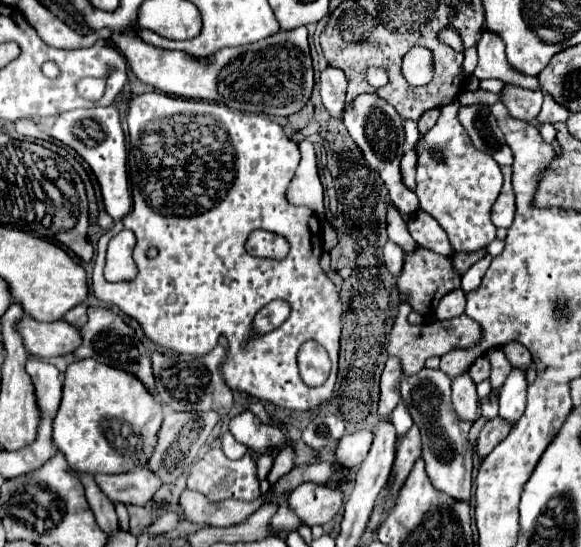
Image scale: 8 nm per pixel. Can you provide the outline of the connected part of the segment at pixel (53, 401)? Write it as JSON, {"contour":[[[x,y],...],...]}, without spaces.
{"contour":[[[27,359],[27,373],[35,385],[39,409],[43,413],[55,413],[59,409],[61,387],[63,387],[59,369],[39,359]]]}

